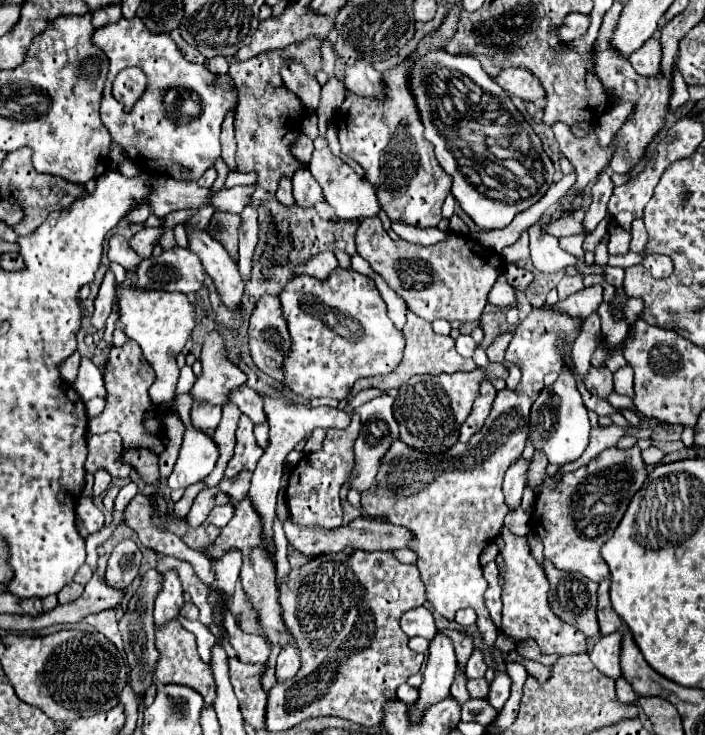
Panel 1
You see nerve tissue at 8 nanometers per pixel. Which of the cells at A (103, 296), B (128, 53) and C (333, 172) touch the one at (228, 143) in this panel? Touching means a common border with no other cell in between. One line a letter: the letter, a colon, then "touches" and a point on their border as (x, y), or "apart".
A: apart
B: touches (220, 131)
C: apart

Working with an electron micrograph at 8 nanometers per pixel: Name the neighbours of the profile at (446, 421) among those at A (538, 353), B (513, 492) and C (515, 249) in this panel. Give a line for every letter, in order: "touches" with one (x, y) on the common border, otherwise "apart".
A: touches (426, 453)
B: apart
C: apart

